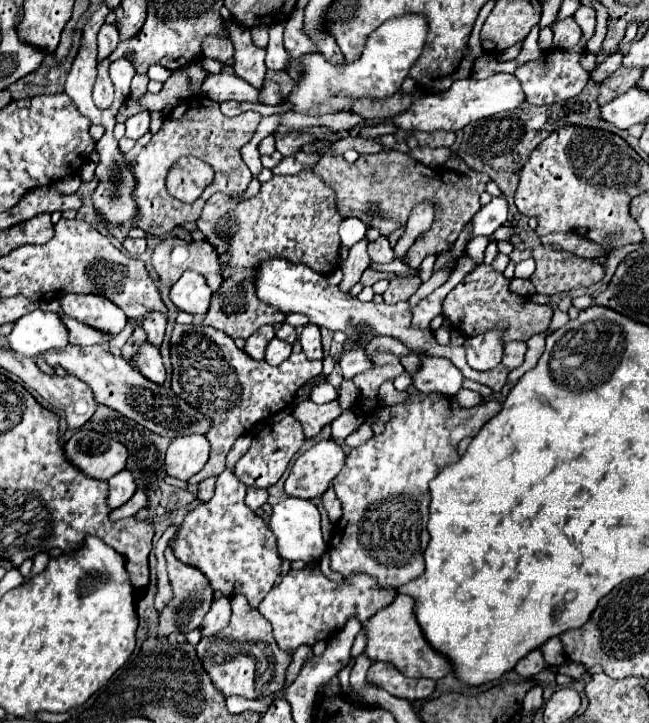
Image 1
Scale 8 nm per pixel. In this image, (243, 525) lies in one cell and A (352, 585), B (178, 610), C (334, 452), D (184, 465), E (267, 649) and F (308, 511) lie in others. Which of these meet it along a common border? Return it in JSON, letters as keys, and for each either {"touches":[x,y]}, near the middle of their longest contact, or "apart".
{"A":{"touches":[265,595]},"B":{"touches":[193,566]},"C":"apart","D":"apart","E":{"touches":[245,598]},"F":{"touches":[275,541]}}

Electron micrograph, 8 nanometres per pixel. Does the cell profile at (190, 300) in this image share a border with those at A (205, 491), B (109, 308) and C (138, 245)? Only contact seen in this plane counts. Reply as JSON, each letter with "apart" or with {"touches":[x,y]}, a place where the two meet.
{"A":"apart","B":"apart","C":"apart"}

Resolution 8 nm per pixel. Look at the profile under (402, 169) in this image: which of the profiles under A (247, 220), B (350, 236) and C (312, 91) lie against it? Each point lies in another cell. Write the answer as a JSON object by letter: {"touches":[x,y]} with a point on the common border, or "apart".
{"A":{"touches":[330,189]},"B":{"touches":[356,217]},"C":"apart"}

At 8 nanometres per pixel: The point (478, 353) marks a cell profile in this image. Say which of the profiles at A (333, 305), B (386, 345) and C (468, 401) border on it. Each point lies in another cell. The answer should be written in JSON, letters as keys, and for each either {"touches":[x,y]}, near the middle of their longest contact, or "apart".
{"A":{"touches":[472,367]},"B":"apart","C":"apart"}

